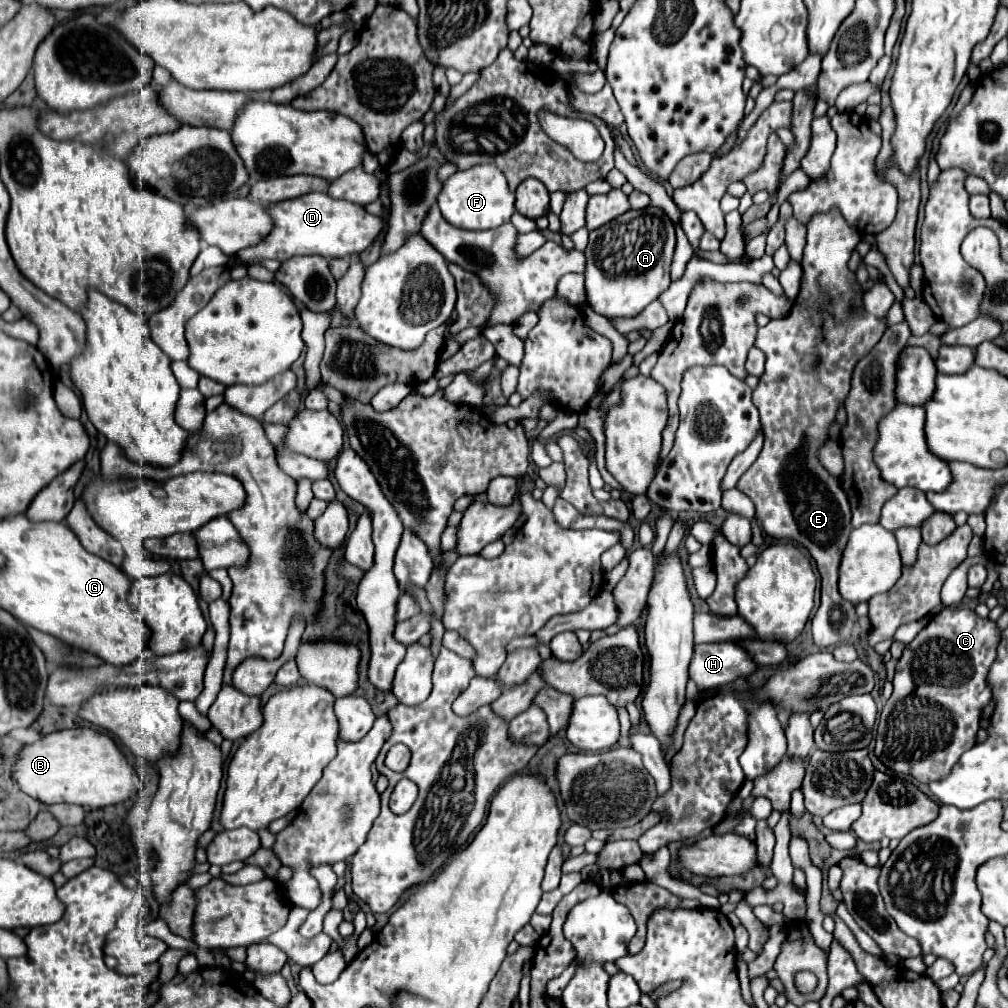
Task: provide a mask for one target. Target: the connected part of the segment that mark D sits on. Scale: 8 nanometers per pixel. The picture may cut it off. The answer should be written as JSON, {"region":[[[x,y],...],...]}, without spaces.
{"region":[[[307,193],[295,199],[269,205],[269,213],[275,219],[273,231],[259,245],[239,251],[239,261],[247,265],[257,259],[287,261],[295,255],[319,255],[325,259],[341,259],[353,253],[363,253],[363,249],[371,247],[385,229],[385,221],[381,217],[367,213],[361,205],[333,199],[327,193]]]}

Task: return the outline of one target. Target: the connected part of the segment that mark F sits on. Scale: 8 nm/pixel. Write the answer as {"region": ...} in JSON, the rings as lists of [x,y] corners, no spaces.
{"region":[[[475,165],[465,171],[457,171],[451,175],[443,191],[437,199],[437,205],[443,213],[443,217],[453,225],[469,231],[485,231],[485,229],[495,229],[511,219],[513,213],[513,203],[515,197],[507,187],[505,175],[495,167],[495,165]]]}

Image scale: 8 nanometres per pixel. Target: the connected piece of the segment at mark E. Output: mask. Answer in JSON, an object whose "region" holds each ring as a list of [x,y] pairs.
{"region":[[[831,211],[831,213],[819,213],[819,215],[813,217],[811,223],[807,225],[807,245],[805,245],[805,253],[803,253],[803,261],[801,261],[801,267],[803,267],[803,283],[801,283],[801,291],[799,291],[797,299],[795,299],[795,303],[793,303],[793,307],[791,307],[791,311],[789,311],[789,315],[787,315],[785,319],[771,319],[765,327],[759,327],[759,331],[757,331],[755,347],[761,349],[761,351],[765,353],[765,357],[767,357],[765,373],[759,377],[759,385],[757,385],[757,389],[755,389],[755,407],[757,407],[759,417],[761,417],[761,427],[763,427],[763,435],[765,435],[765,445],[763,445],[763,449],[761,449],[757,461],[745,471],[745,475],[743,475],[743,477],[739,479],[739,483],[737,483],[737,489],[741,489],[745,495],[749,495],[751,501],[755,503],[755,507],[757,507],[757,513],[755,513],[755,515],[759,517],[759,521],[761,521],[761,525],[763,525],[763,529],[765,529],[765,533],[767,533],[769,537],[773,537],[773,539],[793,539],[793,541],[797,541],[799,545],[803,545],[803,547],[811,553],[811,557],[815,559],[817,569],[819,569],[819,575],[821,575],[821,607],[819,607],[819,611],[817,611],[815,617],[813,617],[813,627],[811,627],[811,629],[813,629],[813,641],[815,641],[815,645],[821,647],[821,649],[827,649],[827,647],[831,647],[831,645],[835,647],[835,645],[839,645],[839,643],[843,643],[843,641],[849,641],[851,635],[853,635],[853,629],[855,629],[855,625],[857,625],[857,613],[855,613],[855,603],[845,601],[845,599],[841,597],[839,589],[837,589],[839,563],[841,563],[841,555],[843,555],[843,549],[845,549],[845,493],[843,493],[839,481],[837,481],[829,471],[825,471],[825,469],[819,465],[815,453],[817,453],[819,445],[827,439],[827,429],[829,429],[831,421],[835,419],[837,407],[845,401],[845,395],[849,393],[849,381],[851,381],[853,367],[857,365],[859,359],[863,359],[863,357],[865,357],[865,355],[879,343],[879,339],[883,337],[883,331],[885,331],[885,319],[875,319],[875,317],[871,317],[871,315],[867,315],[867,313],[857,313],[857,311],[855,311],[855,309],[861,305],[861,295],[859,295],[859,293],[861,293],[861,285],[855,281],[855,273],[849,271],[847,261],[849,261],[849,257],[851,257],[851,253],[853,253],[853,249],[855,249],[855,245],[857,245],[859,241],[861,241],[861,235],[857,233],[857,229],[851,229],[851,227],[847,225],[847,221],[845,221],[837,211]]]}

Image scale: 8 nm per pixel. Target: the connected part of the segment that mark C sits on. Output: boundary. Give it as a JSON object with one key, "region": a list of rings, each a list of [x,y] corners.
{"region":[[[945,607],[917,633],[911,643],[905,645],[903,657],[895,669],[895,689],[881,711],[875,737],[875,755],[885,767],[895,773],[909,773],[919,783],[937,781],[951,773],[957,759],[977,743],[981,713],[993,699],[987,675],[997,659],[997,641],[1001,641],[1001,629],[995,621],[981,619],[967,607]]]}

